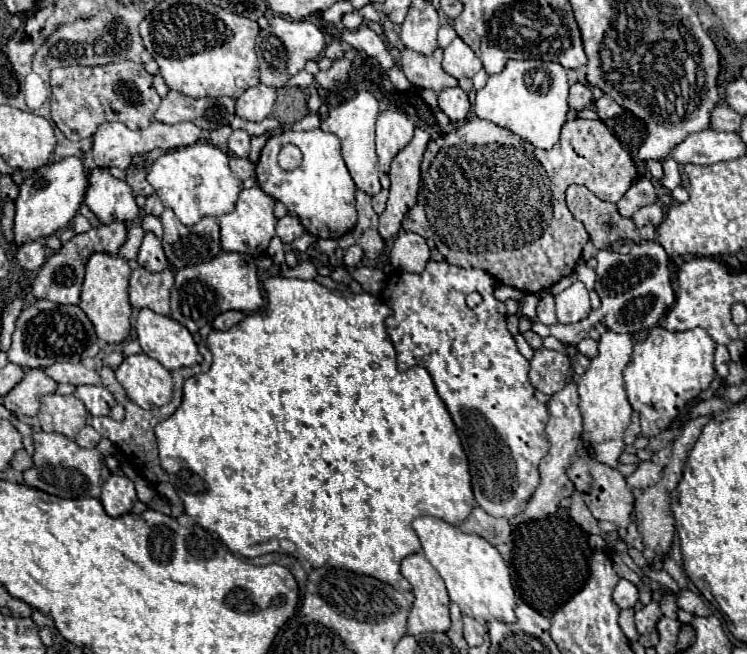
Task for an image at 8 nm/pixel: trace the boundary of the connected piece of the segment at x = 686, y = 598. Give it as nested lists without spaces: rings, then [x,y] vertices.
[[[680,590],[678,594],[678,608],[694,614],[694,616],[710,616],[708,606],[704,604],[702,598],[698,598],[696,594],[692,594],[690,590]]]

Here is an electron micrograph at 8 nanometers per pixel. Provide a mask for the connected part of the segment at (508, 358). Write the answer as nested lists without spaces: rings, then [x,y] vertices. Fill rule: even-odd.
[[[430,260],[422,274],[394,272],[382,290],[382,300],[394,310],[386,320],[386,332],[396,348],[398,368],[402,372],[412,366],[426,368],[434,380],[438,396],[454,420],[470,464],[476,504],[490,516],[512,518],[524,510],[528,498],[538,486],[538,462],[550,448],[544,432],[548,412],[546,406],[534,398],[534,388],[528,380],[530,362],[518,352],[516,342],[506,328],[506,306],[494,298],[494,284],[496,280],[484,270],[466,270],[448,262]],[[472,292],[478,292],[482,302],[468,308],[466,296]]]

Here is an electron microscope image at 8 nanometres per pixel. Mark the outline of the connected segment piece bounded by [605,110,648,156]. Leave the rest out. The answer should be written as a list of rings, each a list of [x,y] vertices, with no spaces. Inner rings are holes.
[[[624,110],[620,116],[614,118],[614,124],[608,124],[608,120],[605,124],[616,134],[624,150],[628,150],[632,156],[638,154],[638,148],[644,144],[646,134],[648,134],[642,120],[632,116],[632,112]]]

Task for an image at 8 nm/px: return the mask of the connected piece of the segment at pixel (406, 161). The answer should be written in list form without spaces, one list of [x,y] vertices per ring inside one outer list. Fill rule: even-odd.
[[[416,126],[414,138],[410,140],[410,144],[404,146],[392,160],[392,166],[390,166],[390,172],[388,172],[390,182],[392,182],[390,196],[388,196],[388,202],[386,202],[386,210],[380,214],[380,228],[378,228],[378,232],[380,232],[380,236],[384,240],[388,240],[388,238],[398,234],[400,222],[404,220],[406,212],[416,206],[416,194],[418,194],[418,188],[420,188],[420,160],[422,160],[422,154],[426,150],[428,140],[430,140],[430,132],[420,128],[420,126]]]

